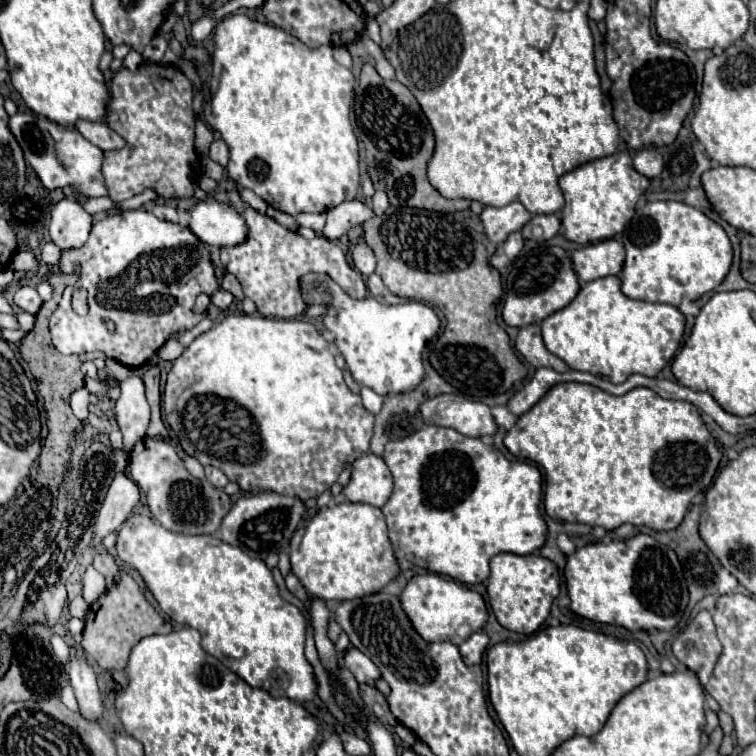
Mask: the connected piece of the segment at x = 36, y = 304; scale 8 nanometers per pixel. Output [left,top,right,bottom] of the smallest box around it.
[13,286,43,314]

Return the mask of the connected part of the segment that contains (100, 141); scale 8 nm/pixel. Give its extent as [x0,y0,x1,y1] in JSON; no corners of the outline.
[75,120,123,150]

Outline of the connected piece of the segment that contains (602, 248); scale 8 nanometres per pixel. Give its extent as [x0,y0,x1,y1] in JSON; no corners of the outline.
[571,240,625,282]

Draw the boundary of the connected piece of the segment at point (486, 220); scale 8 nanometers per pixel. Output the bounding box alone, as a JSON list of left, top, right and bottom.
[479,202,531,244]

